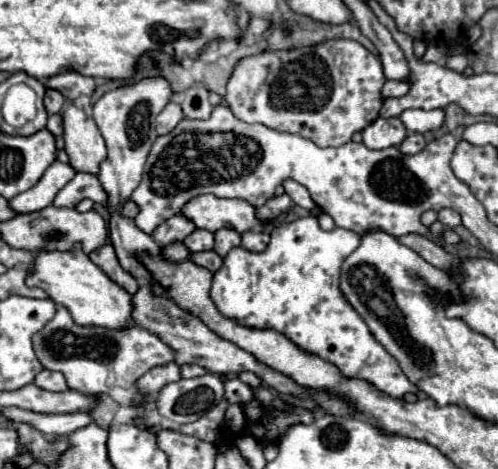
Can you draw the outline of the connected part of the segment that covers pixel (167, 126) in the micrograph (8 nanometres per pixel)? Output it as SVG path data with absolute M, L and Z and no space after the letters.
M169 101L167 107L157 115L157 135L167 135L183 119L183 111L175 101Z

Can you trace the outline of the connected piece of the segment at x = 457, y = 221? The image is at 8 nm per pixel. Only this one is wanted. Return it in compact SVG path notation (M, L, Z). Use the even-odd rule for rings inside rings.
M441 209L441 211L439 211L439 221L441 221L443 225L447 225L449 229L461 225L461 217L459 217L459 213L453 211L453 209Z

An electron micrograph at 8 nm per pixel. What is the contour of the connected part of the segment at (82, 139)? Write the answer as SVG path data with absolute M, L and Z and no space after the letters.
M69 103L63 113L63 123L69 165L79 173L99 175L99 165L107 159L107 149L93 117Z

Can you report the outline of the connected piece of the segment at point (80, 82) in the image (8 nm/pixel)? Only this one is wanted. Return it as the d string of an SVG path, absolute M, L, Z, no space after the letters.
M67 71L67 73L59 73L59 75L49 77L45 87L47 89L59 89L59 93L63 93L63 97L67 101L73 101L79 95L91 95L95 89L95 79L83 77L75 71Z

